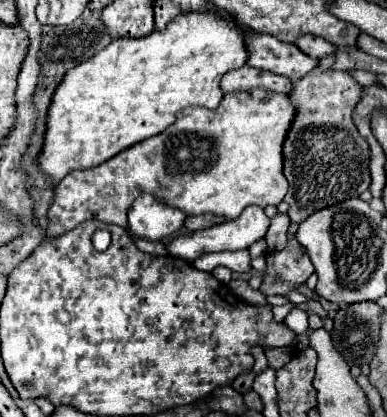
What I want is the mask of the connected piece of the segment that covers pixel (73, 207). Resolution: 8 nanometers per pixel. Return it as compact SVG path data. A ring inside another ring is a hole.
M268 89L226 93L222 103L214 111L204 107L186 107L176 113L176 123L170 125L166 131L138 145L132 145L124 153L118 153L116 157L108 159L98 167L68 173L56 187L56 197L48 211L50 225L46 229L46 237L58 237L62 233L68 233L88 219L114 223L128 231L126 211L132 205L132 201L142 193L154 193L156 197L162 197L168 205L178 207L188 215L214 213L224 215L228 219L236 219L248 205L278 205L288 189L288 181L282 173L282 145L292 127L294 117L296 107L290 103L290 97Z

